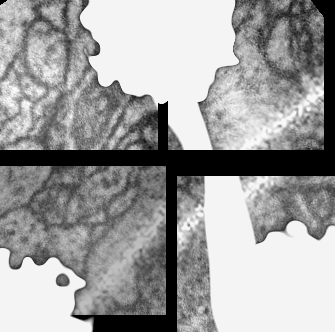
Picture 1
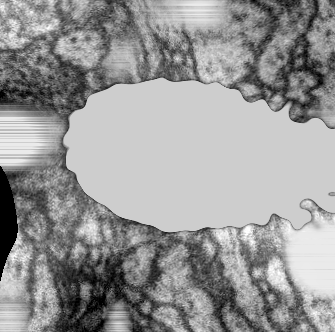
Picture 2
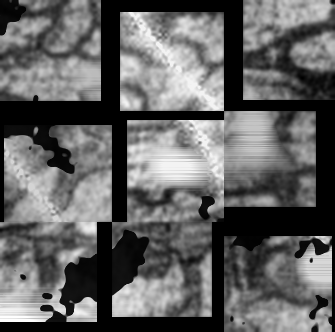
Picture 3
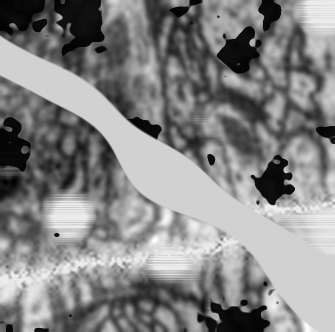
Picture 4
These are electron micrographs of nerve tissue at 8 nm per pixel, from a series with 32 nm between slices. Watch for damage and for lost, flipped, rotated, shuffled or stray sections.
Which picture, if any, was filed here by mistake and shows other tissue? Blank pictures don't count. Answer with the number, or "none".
3

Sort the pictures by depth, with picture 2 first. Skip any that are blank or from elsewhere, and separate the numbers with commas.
2, 4, 1

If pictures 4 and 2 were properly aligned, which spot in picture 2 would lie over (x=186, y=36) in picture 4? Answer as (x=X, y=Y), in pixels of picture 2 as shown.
(x=182, y=75)

